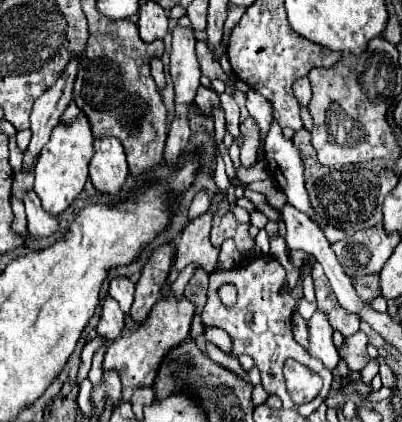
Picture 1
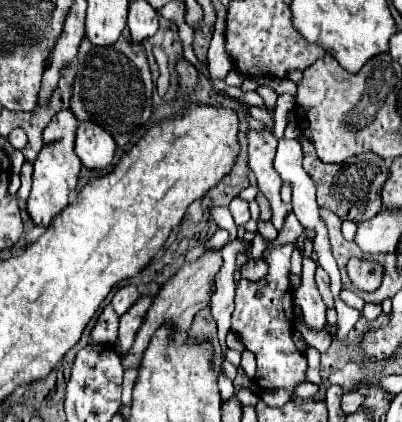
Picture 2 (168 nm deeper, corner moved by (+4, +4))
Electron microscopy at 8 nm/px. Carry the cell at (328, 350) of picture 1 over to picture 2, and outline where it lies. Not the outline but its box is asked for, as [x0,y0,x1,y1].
[294,257,326,331]

